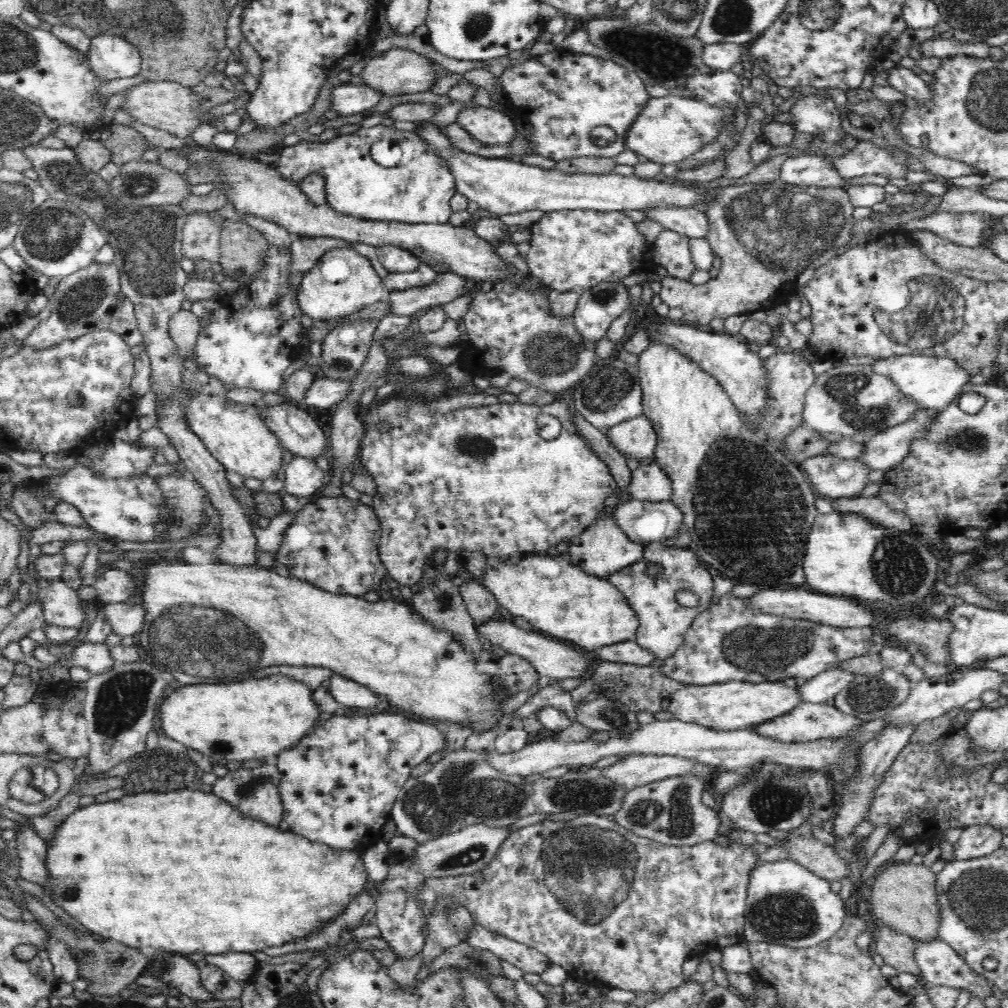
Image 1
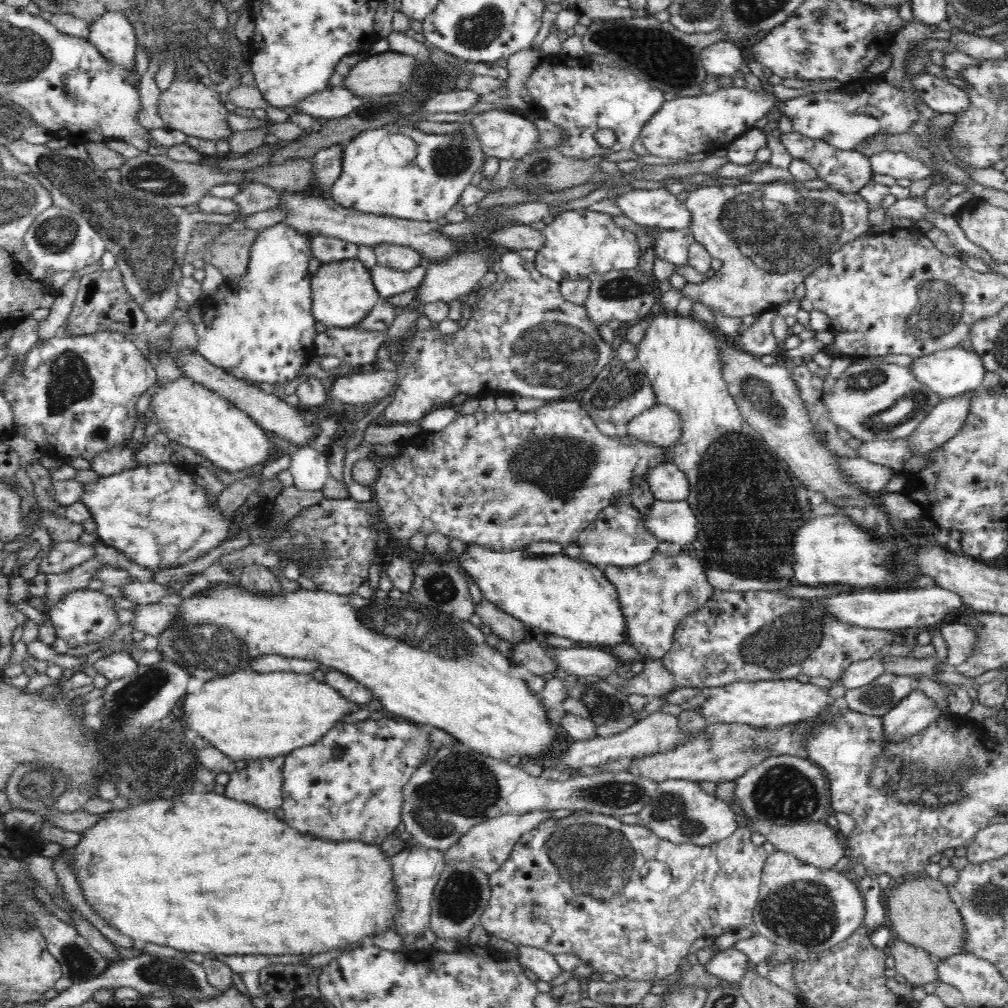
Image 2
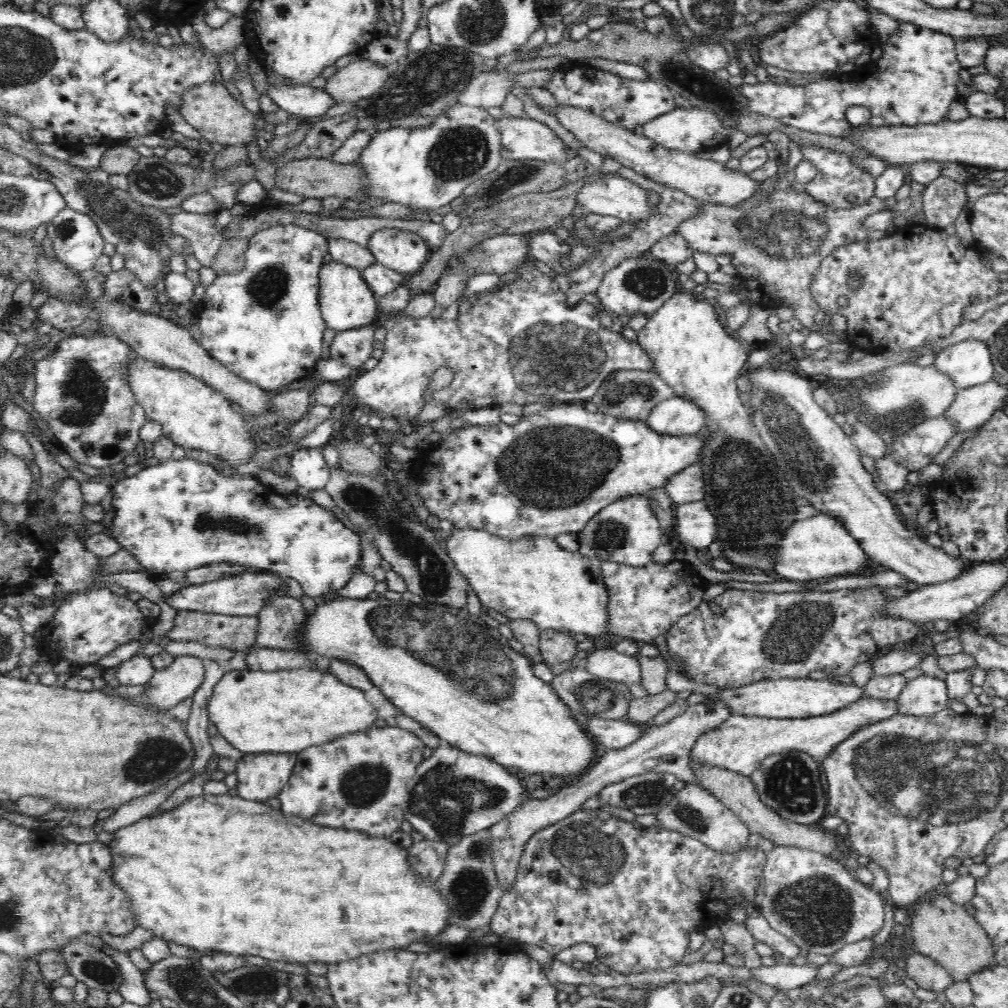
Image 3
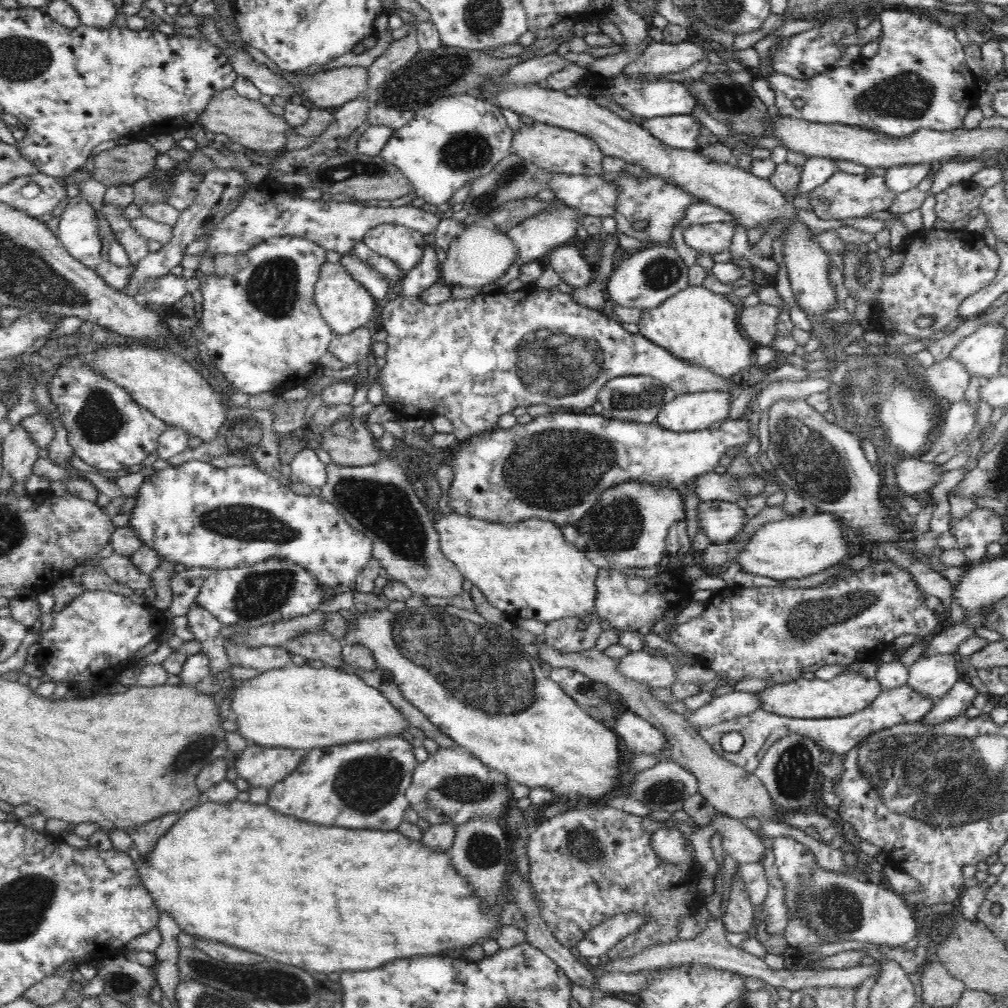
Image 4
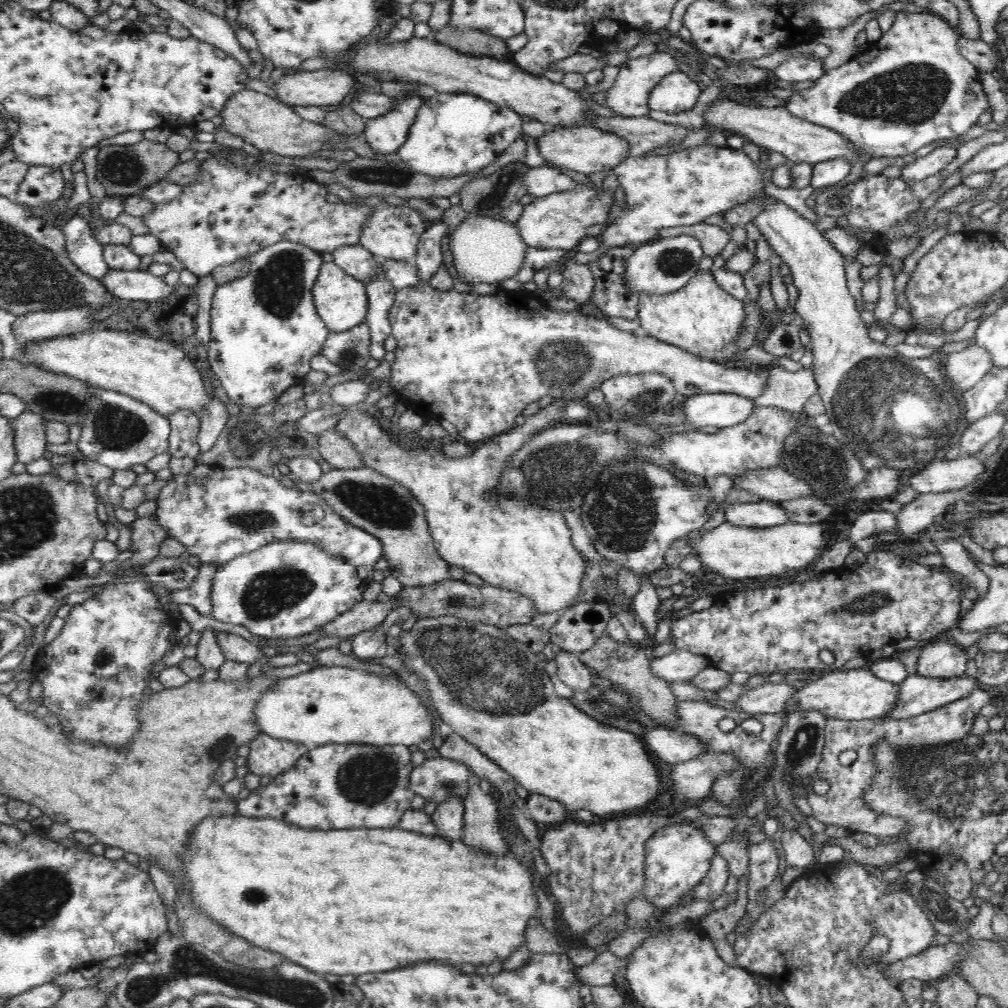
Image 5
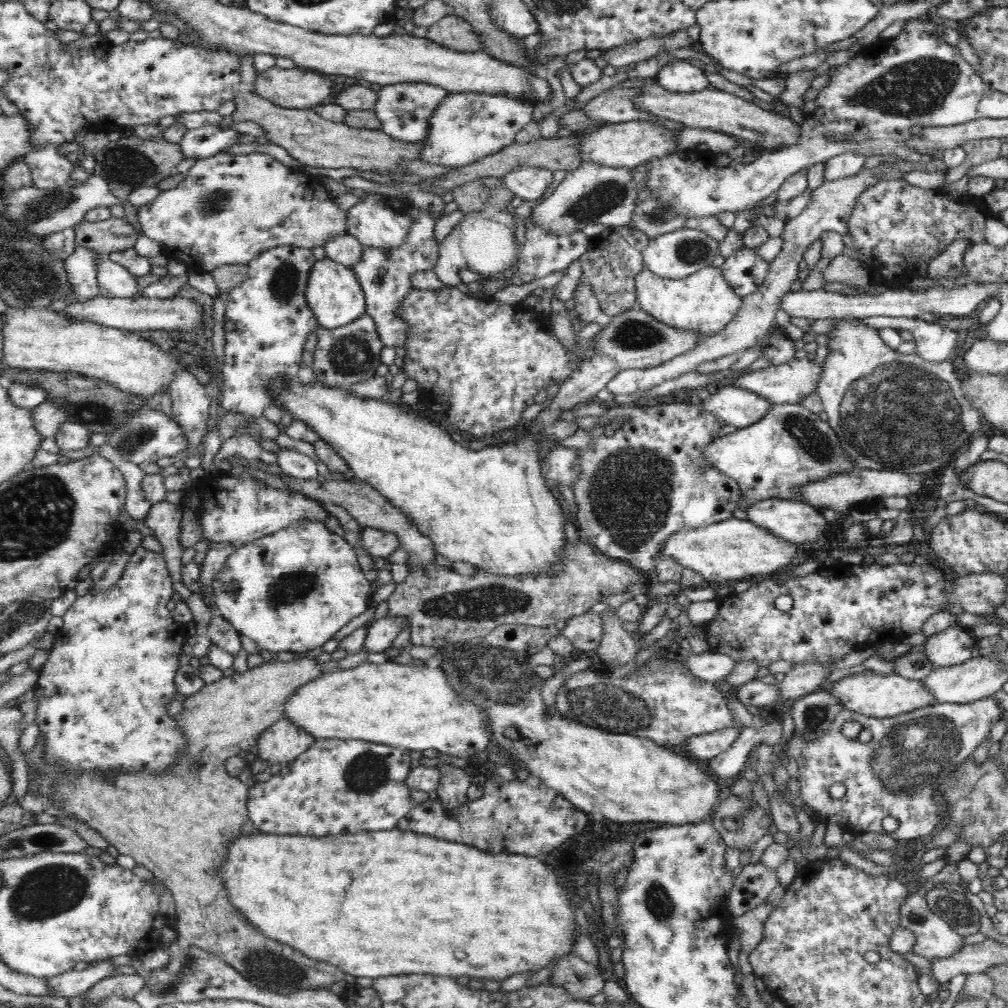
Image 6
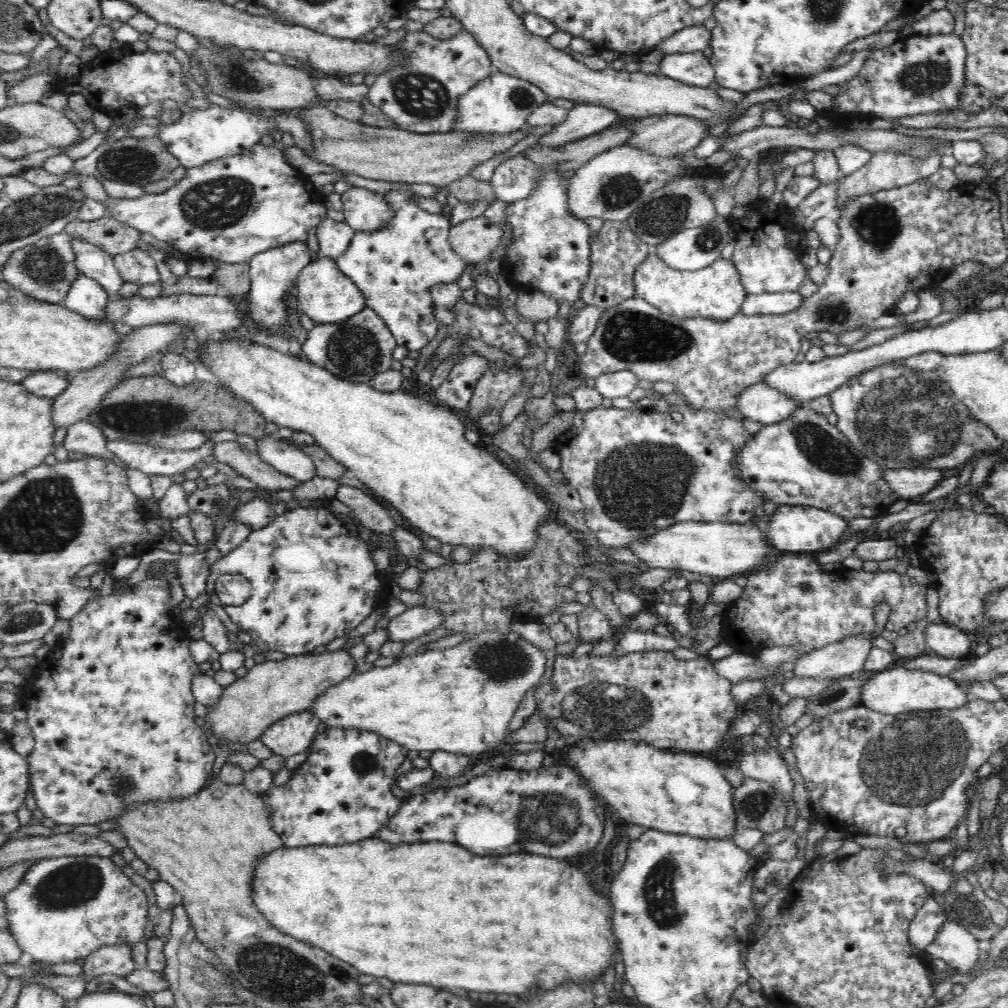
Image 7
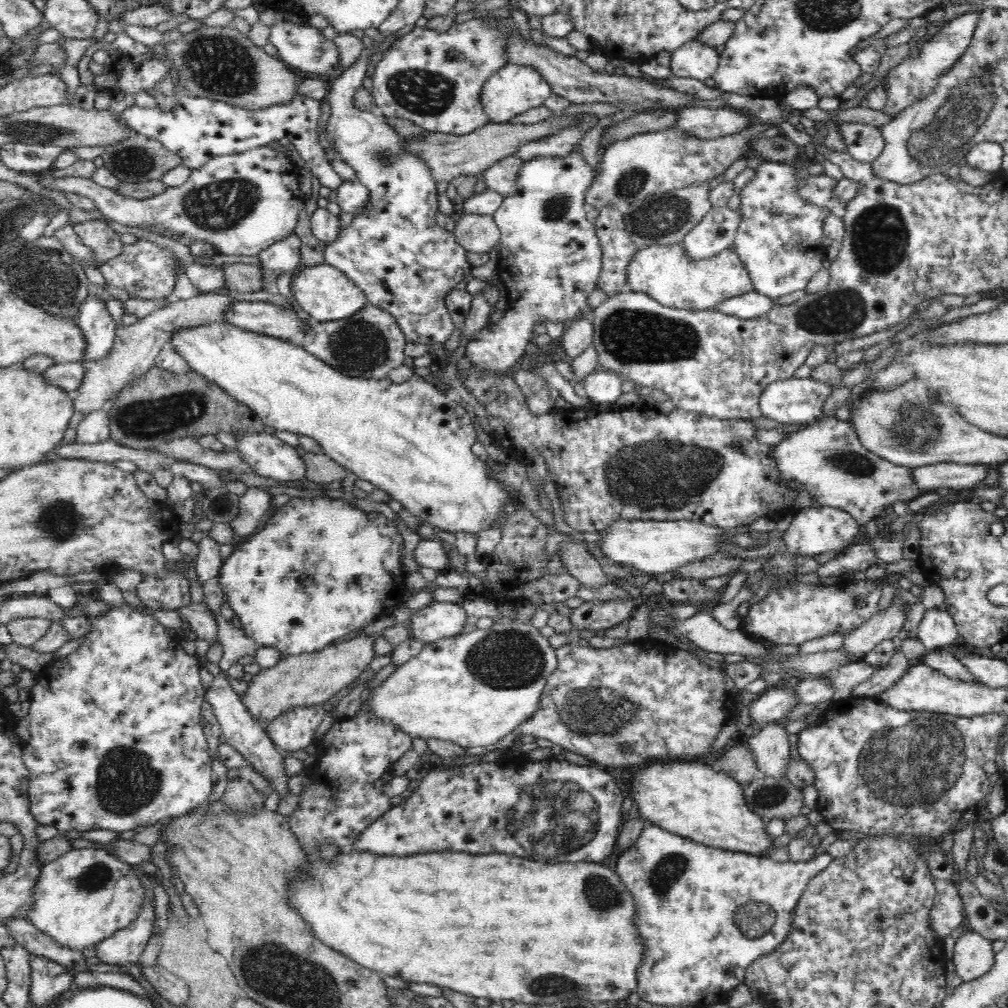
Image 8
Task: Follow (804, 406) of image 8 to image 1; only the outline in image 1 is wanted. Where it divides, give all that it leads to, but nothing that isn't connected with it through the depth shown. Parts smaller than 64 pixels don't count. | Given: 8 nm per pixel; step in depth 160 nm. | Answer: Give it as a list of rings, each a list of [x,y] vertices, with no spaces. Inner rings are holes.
[[[644,414],[630,421],[608,427],[605,436],[624,457],[651,461],[655,453],[658,435]]]

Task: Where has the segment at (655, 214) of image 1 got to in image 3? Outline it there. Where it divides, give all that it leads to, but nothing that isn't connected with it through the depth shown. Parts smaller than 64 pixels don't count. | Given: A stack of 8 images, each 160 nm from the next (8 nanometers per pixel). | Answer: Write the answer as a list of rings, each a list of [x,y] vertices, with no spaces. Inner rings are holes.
[[[600,176],[592,184],[582,186],[576,198],[578,203],[583,206],[582,212],[585,214],[612,215],[620,220],[642,220],[650,218],[656,212],[656,205],[650,204],[647,190],[640,187],[626,178],[620,176]]]

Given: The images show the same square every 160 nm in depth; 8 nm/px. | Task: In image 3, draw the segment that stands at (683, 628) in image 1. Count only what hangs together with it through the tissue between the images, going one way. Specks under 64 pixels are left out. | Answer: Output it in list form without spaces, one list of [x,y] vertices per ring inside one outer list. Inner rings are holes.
[[[673,559],[666,564],[658,564],[650,561],[641,567],[623,565],[617,562],[601,561],[600,571],[606,589],[608,589],[608,625],[609,633],[633,639],[639,644],[652,644],[658,636],[666,636],[673,624],[685,614],[696,610],[703,601],[705,580],[700,577],[698,571],[685,560]]]

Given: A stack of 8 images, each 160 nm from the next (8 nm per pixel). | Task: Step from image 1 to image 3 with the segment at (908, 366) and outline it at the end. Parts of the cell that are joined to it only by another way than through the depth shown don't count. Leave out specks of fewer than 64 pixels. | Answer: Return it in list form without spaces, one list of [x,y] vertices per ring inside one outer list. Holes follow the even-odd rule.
[[[973,338],[942,349],[933,366],[948,375],[959,390],[986,384],[993,380],[995,372],[990,349]]]

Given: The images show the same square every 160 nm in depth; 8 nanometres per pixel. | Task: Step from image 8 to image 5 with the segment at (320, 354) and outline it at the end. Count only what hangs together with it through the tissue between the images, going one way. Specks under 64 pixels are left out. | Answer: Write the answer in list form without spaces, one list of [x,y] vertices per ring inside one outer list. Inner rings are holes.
[[[366,322],[346,332],[329,331],[321,355],[343,372],[364,371],[370,359],[371,332]]]

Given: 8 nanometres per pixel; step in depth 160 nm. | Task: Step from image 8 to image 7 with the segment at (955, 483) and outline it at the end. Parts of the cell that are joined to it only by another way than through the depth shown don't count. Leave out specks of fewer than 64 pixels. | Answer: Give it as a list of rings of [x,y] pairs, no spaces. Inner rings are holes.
[[[924,468],[884,469],[883,478],[900,499],[912,501],[937,488],[944,480],[944,471]]]

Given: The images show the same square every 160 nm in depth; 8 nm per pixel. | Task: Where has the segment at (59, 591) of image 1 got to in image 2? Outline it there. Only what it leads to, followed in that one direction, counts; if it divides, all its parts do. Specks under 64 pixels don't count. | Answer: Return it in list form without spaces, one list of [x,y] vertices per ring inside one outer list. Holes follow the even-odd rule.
[[[88,588],[70,591],[62,597],[47,613],[52,626],[56,629],[56,635],[63,638],[69,647],[85,646],[88,643],[108,638],[120,628],[122,623],[118,621],[111,596],[106,596],[99,590],[92,591]]]

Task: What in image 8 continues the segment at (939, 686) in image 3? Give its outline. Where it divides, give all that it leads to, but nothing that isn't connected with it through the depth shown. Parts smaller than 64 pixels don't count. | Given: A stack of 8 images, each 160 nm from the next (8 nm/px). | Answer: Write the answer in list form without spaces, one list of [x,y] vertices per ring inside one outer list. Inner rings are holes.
[[[947,609],[927,610],[918,625],[917,632],[926,652],[951,649],[961,644],[958,628]]]

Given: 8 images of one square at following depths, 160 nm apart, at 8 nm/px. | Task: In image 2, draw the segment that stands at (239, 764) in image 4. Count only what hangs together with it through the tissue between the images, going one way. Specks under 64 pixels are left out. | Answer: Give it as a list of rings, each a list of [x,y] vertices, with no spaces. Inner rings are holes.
[[[285,755],[253,759],[239,772],[229,774],[224,795],[264,812],[274,813],[283,806],[283,766]]]

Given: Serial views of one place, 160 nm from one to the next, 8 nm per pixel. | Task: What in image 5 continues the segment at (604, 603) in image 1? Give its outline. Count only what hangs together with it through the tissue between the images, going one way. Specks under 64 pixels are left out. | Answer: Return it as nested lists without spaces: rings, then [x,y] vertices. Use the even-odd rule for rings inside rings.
[[[554,399],[550,405],[544,409],[540,408],[536,414],[528,418],[523,426],[516,426],[514,430],[485,441],[484,445],[465,457],[453,459],[444,457],[442,450],[433,447],[429,449],[398,447],[387,432],[390,425],[378,414],[370,416],[366,411],[345,411],[341,413],[335,428],[348,441],[352,441],[356,451],[360,451],[362,466],[366,465],[394,479],[395,482],[400,482],[426,509],[426,522],[433,538],[433,545],[449,565],[462,568],[463,572],[477,574],[490,586],[519,592],[533,600],[534,610],[540,614],[550,614],[565,610],[578,600],[578,596],[582,594],[582,578],[586,574],[586,564],[589,560],[574,547],[562,511],[532,506],[520,497],[504,497],[504,495],[500,497],[498,484],[501,472],[505,469],[511,454],[521,449],[534,434],[546,430],[548,426],[564,422],[566,413],[563,406],[570,401],[580,402],[580,399]]]

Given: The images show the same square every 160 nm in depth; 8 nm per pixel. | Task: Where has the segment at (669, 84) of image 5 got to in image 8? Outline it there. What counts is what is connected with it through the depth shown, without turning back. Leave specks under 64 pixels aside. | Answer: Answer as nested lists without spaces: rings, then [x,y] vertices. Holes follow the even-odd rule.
[[[695,39],[671,53],[670,76],[704,81],[713,78],[719,65],[720,54],[714,46],[704,46]]]

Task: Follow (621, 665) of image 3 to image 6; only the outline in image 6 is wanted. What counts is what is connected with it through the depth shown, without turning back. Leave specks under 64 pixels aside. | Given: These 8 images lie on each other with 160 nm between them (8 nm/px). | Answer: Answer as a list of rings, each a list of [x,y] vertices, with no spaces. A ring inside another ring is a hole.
[[[691,653],[682,657],[682,661],[691,670],[691,673],[702,680],[715,683],[730,675],[738,662],[734,662],[727,654],[718,653]]]

